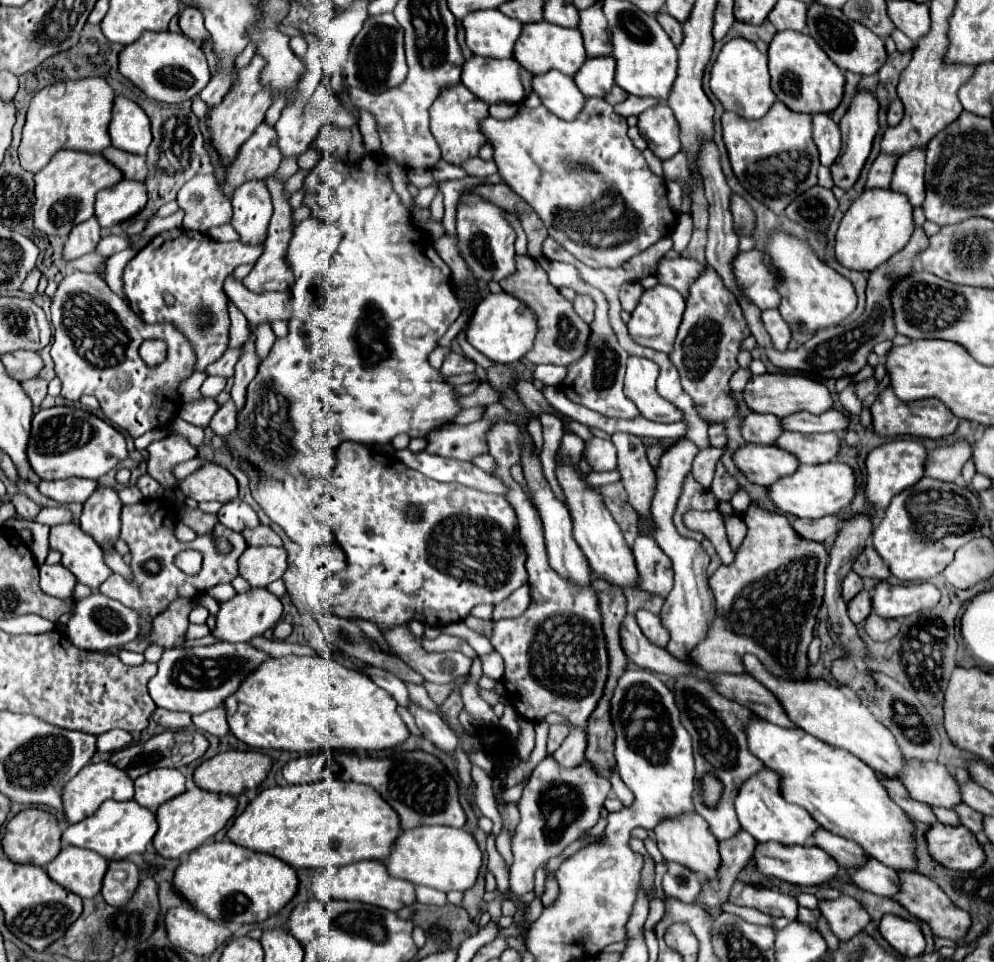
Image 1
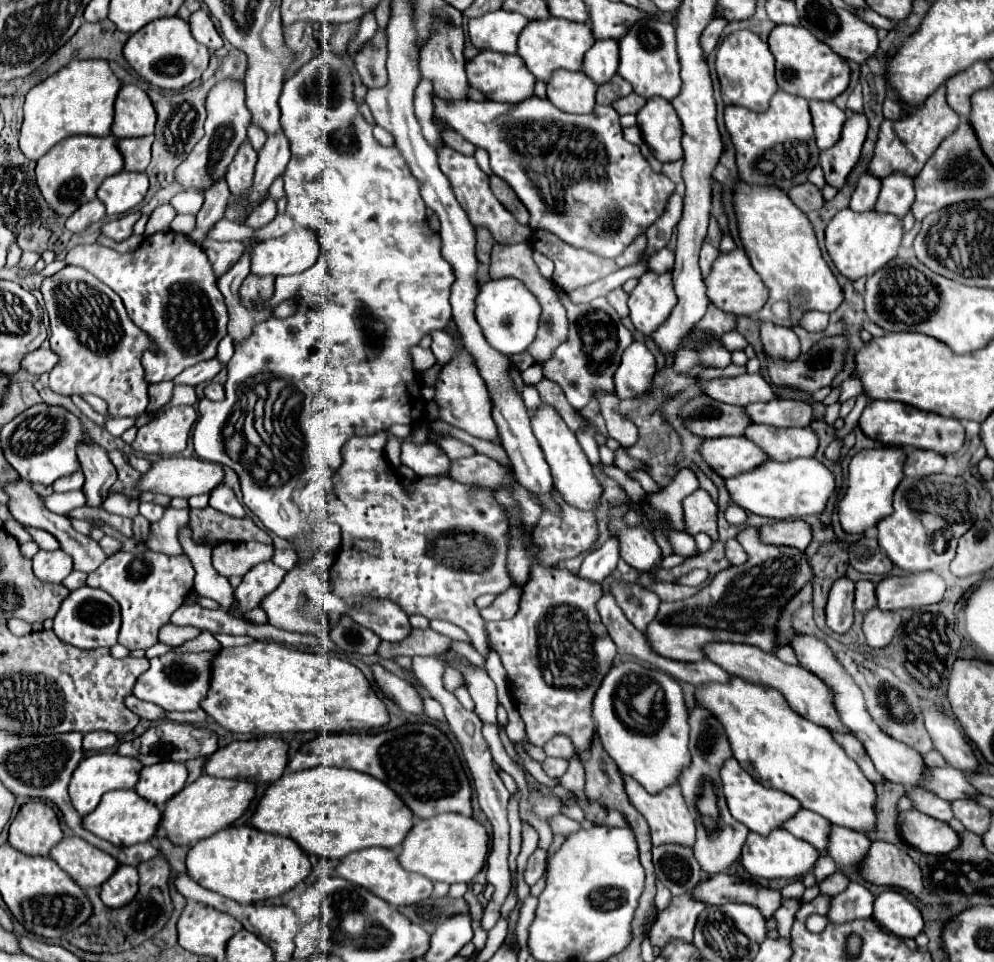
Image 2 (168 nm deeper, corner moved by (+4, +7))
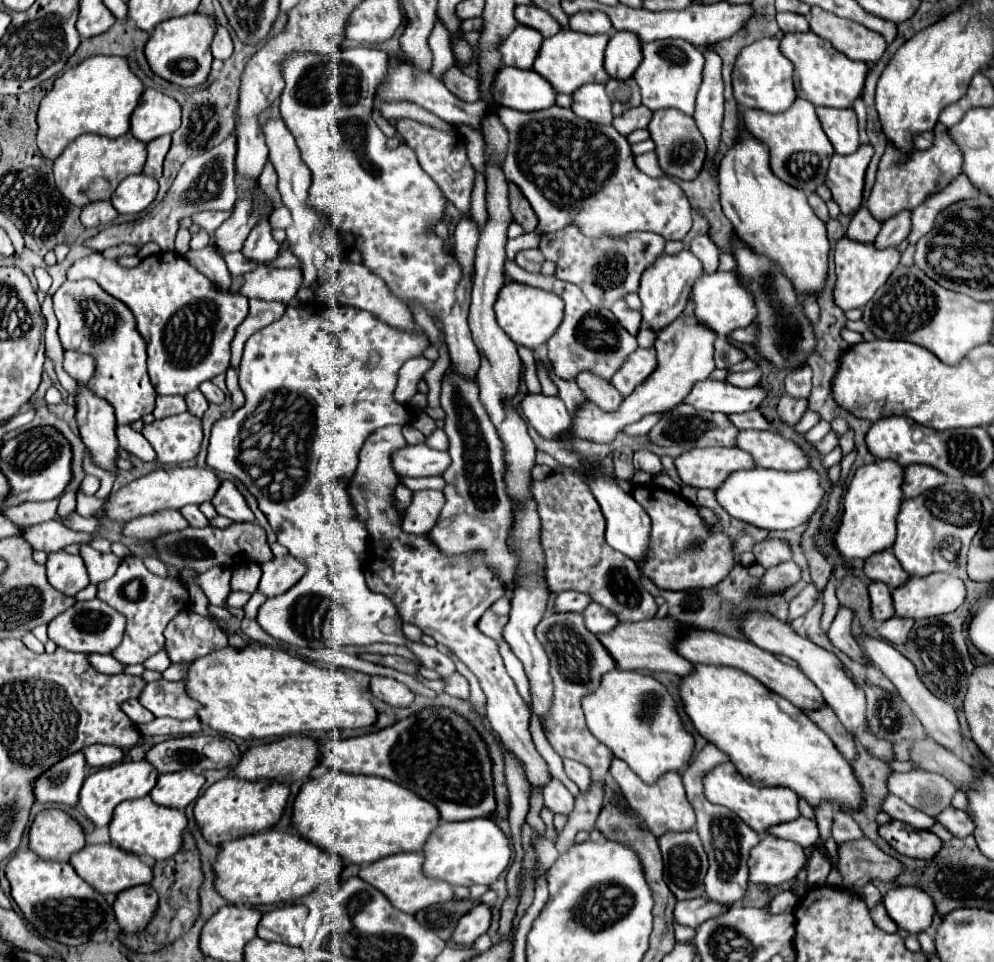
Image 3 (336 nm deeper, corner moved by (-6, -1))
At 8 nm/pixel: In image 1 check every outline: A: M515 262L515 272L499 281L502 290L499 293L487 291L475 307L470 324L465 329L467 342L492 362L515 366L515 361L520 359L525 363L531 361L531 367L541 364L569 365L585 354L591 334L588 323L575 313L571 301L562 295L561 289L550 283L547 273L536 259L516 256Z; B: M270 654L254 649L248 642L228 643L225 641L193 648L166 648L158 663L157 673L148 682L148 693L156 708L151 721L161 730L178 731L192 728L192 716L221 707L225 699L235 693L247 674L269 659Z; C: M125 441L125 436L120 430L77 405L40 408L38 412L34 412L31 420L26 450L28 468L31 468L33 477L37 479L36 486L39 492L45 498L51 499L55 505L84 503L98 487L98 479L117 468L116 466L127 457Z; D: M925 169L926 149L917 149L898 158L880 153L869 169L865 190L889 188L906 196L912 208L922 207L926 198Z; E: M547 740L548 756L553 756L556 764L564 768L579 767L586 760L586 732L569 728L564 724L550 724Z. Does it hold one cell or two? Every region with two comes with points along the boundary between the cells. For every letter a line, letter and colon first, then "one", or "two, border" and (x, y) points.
A: two, border (502, 290), (524, 301), (535, 314), (537, 332), (533, 346), (524, 355), (525, 360)
B: two, border (156, 707), (185, 711), (191, 716)
C: two, border (37, 480), (83, 476), (97, 481)
D: two, border (897, 158), (891, 171), (888, 187)
E: two, border (570, 730), (561, 743), (552, 755)

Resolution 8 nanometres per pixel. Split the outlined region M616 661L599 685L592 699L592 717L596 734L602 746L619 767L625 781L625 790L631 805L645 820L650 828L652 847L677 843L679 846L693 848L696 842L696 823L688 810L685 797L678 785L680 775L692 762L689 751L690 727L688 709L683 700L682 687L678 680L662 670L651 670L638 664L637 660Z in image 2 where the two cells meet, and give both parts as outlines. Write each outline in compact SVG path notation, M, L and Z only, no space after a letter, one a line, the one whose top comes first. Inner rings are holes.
M625 660L629 662L619 664L619 661L616 661L611 666L595 693L595 699L592 699L592 717L596 734L605 752L619 767L622 775L639 782L646 792L659 794L667 787L678 784L683 770L686 770L692 762L688 747L690 741L688 709L678 680L662 670L651 670L641 666L637 660Z
M623 775L623 781L625 781L625 790L631 805L635 806L635 809L641 813L649 825L652 847L677 843L679 846L693 848L696 842L696 823L688 810L685 797L683 797L678 784L667 787L666 790L659 792L659 794L650 794L633 778Z

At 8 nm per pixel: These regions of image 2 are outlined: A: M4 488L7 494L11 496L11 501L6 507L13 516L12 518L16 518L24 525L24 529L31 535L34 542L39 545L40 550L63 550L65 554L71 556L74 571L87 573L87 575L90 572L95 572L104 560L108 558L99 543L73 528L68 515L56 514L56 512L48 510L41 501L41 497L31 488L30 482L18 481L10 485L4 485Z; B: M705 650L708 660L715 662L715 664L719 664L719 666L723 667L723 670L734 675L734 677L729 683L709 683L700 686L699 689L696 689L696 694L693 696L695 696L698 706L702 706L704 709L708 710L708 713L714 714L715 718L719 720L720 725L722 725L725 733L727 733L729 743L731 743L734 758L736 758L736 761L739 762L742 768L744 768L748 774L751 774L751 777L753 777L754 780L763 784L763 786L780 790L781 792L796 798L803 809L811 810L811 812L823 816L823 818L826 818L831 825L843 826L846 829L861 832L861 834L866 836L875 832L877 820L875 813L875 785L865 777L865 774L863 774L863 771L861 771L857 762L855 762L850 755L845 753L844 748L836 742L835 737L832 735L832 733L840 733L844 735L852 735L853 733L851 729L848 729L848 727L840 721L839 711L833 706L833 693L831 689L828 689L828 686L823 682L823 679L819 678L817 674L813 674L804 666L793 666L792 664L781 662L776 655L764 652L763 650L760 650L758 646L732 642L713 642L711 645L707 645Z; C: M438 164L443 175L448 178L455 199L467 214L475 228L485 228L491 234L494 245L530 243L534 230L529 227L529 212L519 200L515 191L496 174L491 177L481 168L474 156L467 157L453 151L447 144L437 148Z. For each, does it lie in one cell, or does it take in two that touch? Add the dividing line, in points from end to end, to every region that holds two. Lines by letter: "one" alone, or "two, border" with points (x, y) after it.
A: two, border (24, 525), (33, 525), (47, 531), (57, 540), (60, 548)
B: two, border (734, 677), (745, 678), (774, 689), (793, 711), (827, 727), (832, 732)
C: two, border (490, 177), (489, 186), (494, 196), (520, 223), (527, 225)

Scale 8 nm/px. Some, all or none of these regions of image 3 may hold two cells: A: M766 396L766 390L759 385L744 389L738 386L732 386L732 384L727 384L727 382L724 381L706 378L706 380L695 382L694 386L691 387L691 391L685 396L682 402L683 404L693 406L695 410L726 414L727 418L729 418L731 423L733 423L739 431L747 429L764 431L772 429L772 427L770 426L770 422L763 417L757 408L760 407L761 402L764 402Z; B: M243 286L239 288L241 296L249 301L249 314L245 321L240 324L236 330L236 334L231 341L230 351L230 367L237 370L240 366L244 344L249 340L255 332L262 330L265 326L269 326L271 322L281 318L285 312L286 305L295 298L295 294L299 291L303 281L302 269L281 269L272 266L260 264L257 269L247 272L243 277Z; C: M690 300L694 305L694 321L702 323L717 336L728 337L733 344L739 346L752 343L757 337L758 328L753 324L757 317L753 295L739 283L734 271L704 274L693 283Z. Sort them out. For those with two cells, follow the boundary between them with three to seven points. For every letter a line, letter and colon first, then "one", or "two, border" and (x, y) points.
A: two, border (756, 409), (729, 413), (727, 415)
B: two, border (248, 299), (257, 298), (281, 301), (286, 304)
C: two, border (752, 323), (735, 329), (728, 337)

